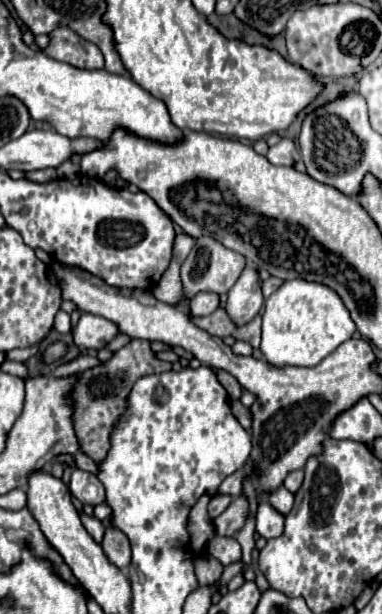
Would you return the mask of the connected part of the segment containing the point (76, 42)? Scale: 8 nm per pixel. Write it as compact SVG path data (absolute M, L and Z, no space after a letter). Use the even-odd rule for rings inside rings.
M59 25L49 33L49 45L45 49L45 55L79 69L103 67L103 53L99 51L99 47L79 37L73 29L65 25Z

